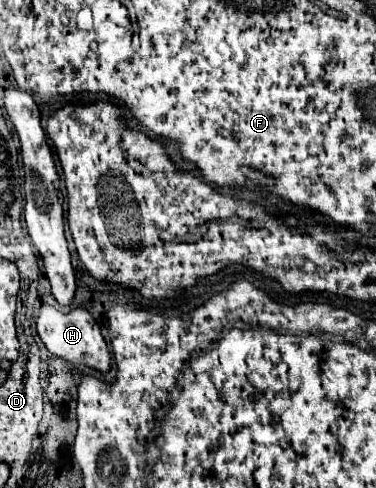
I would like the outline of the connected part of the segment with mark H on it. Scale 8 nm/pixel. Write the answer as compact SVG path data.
M43 305L41 313L37 317L37 333L43 339L45 347L63 361L69 361L73 365L91 367L101 373L107 373L111 369L111 355L109 355L107 343L101 335L101 329L99 329L97 321L85 309L73 309L67 315L63 315L55 307Z

